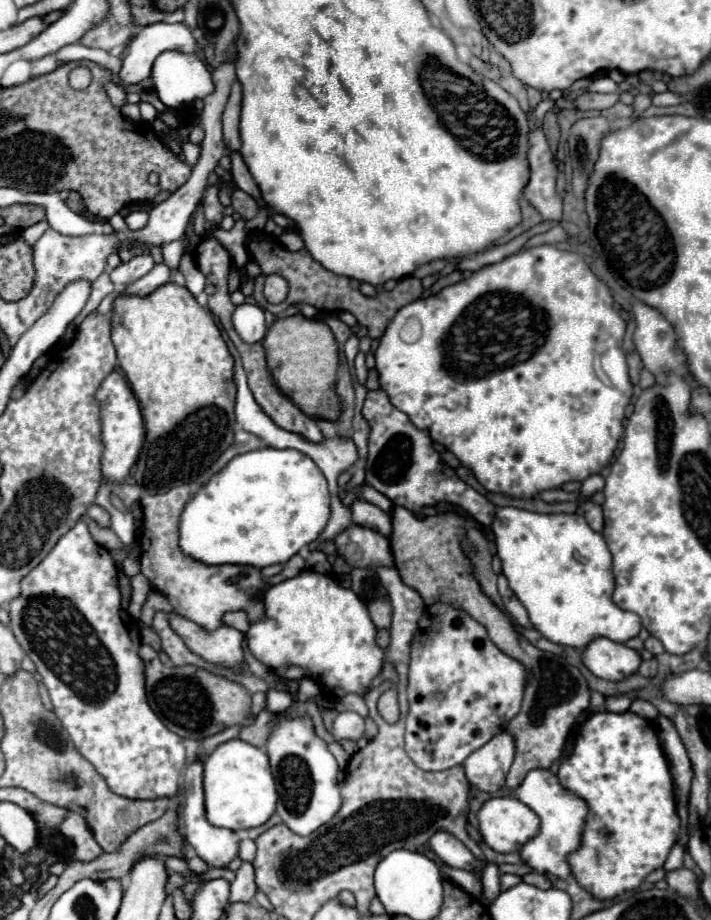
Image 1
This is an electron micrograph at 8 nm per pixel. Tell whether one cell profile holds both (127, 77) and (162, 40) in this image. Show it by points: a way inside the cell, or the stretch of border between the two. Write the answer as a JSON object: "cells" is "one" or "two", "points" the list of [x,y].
{"cells":"one","points":[[138,66]]}

